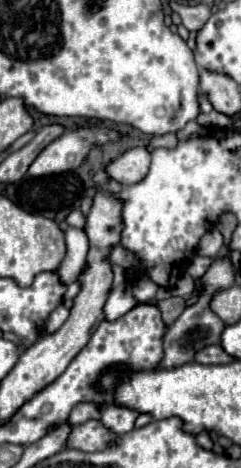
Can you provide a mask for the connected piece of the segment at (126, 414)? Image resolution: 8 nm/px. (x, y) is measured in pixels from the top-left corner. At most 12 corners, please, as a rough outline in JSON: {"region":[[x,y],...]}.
{"region":[[106,404],[102,424],[116,434],[134,428],[136,410]]}

